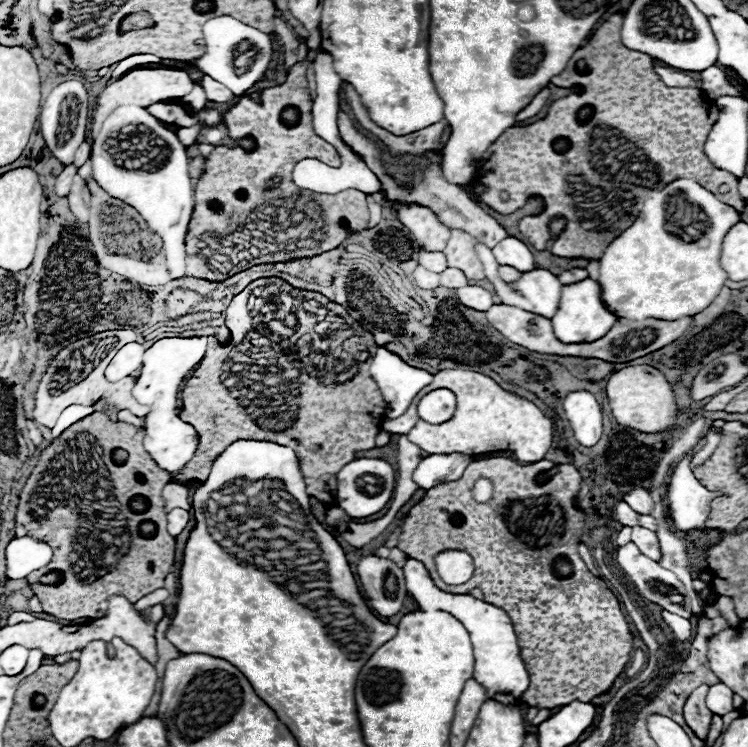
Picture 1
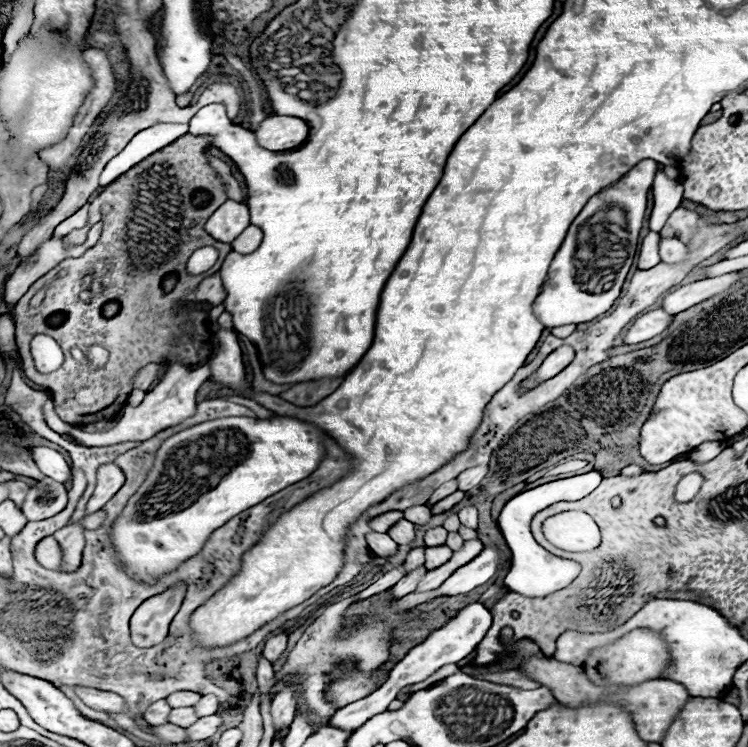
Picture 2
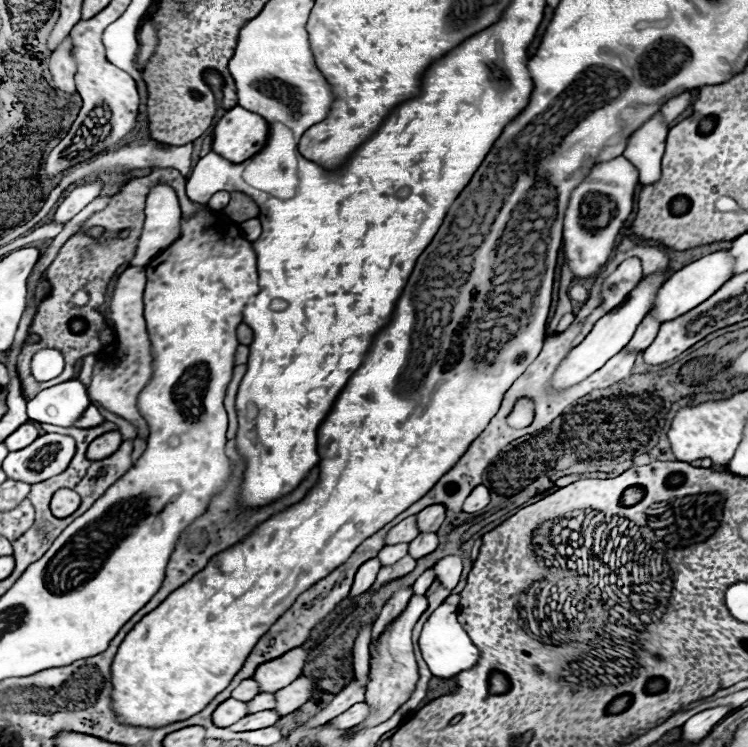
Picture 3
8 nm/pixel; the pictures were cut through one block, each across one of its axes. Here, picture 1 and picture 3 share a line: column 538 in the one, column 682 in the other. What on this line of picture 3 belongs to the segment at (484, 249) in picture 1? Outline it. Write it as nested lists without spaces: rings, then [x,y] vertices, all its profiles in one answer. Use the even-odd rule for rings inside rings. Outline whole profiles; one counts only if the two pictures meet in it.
[[[714,252],[708,254],[688,266],[684,266],[682,270],[678,270],[676,274],[672,274],[662,288],[658,290],[648,314],[654,314],[654,318],[658,318],[658,322],[670,322],[686,312],[690,312],[692,308],[696,308],[698,304],[702,304],[706,298],[710,298],[730,276],[732,276],[732,258],[728,256],[728,252]]]

